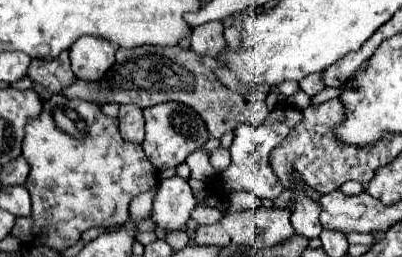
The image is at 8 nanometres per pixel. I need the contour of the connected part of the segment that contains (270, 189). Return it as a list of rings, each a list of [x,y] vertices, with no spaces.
[[[285,105],[285,107],[271,111],[267,115],[267,119],[257,127],[255,125],[239,125],[235,129],[235,139],[229,147],[231,165],[227,167],[227,171],[221,173],[223,185],[229,191],[251,191],[257,199],[275,199],[281,193],[281,187],[279,187],[279,181],[275,179],[275,173],[271,171],[271,165],[267,163],[267,155],[271,153],[271,149],[275,145],[279,145],[291,133],[291,129],[297,127],[299,119],[303,119],[301,111]]]

